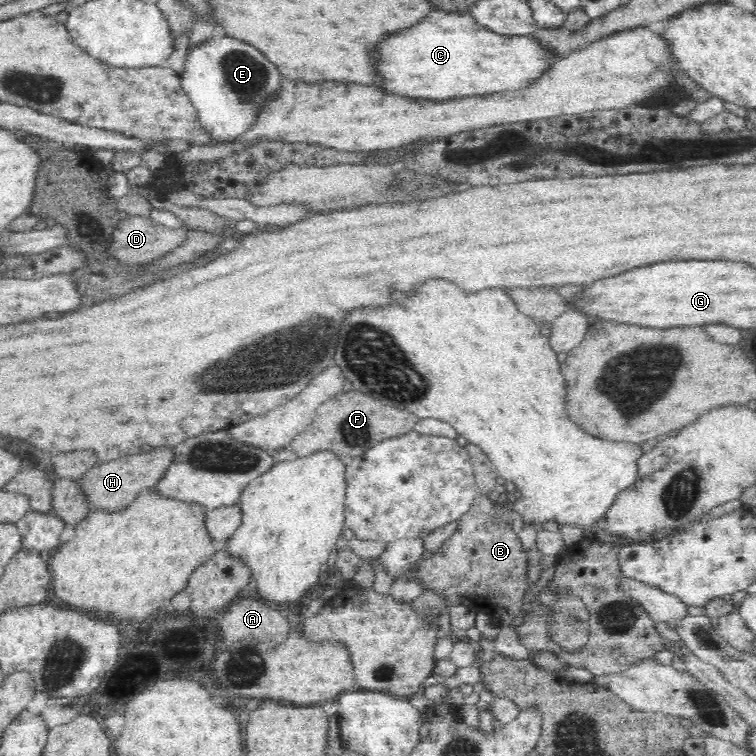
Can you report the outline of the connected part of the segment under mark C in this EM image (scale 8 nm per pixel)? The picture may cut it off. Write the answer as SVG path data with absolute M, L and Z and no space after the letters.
M433 9L420 24L400 30L394 36L388 36L378 44L376 52L376 70L382 78L382 90L391 96L406 96L408 100L432 100L442 102L468 96L483 96L526 88L530 82L540 79L547 72L556 57L551 54L532 35L503 36L490 32L478 24L468 12L450 13Z

